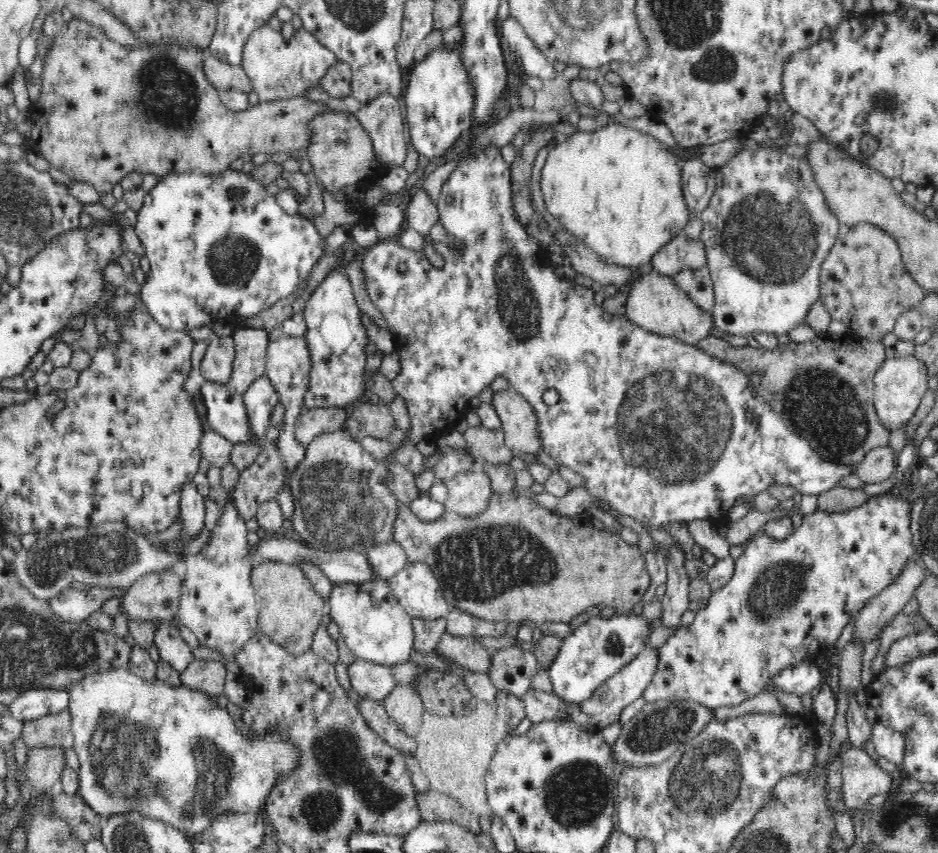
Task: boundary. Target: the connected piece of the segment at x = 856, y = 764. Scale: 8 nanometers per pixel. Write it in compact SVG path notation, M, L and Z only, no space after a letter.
M858 747L845 752L841 775L845 806L852 809L862 808L870 797L888 792L893 779Z

